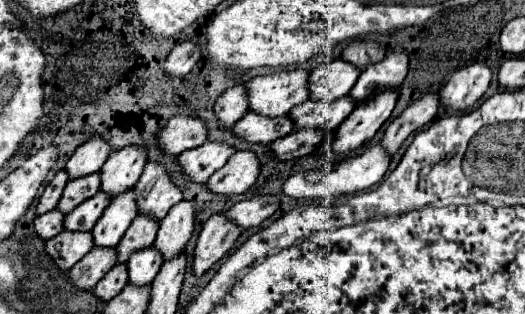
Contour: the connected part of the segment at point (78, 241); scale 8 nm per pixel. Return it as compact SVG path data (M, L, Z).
M64 230L46 242L46 252L56 260L58 268L62 270L70 270L92 248L94 248L94 238L90 232Z

